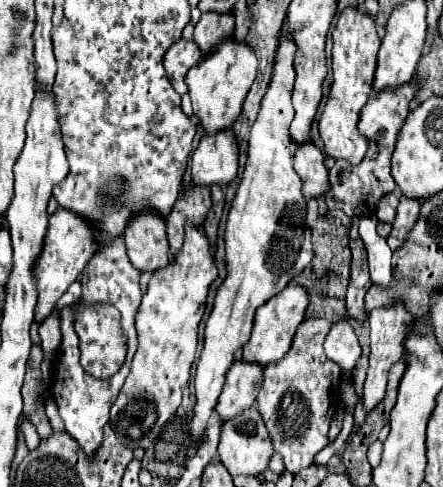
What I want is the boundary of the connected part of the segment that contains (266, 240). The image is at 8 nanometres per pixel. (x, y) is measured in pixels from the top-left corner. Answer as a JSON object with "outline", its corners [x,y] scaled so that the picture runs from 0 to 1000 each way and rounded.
{"outline":[[[639,70],[621,107],[612,172],[589,205],[589,226],[567,263],[553,353],[517,431],[508,468],[512,571],[490,595],[485,624],[463,669],[463,715],[454,723],[440,772],[445,834],[427,871],[436,895],[427,916],[440,916],[463,895],[467,862],[508,784],[508,764],[530,743],[530,727],[567,690],[576,637],[625,608],[693,550],[707,530],[702,472],[688,456],[693,411],[679,398],[679,370],[661,349],[661,292],[652,279],[652,255],[666,234],[657,214],[657,181],[666,164],[661,107],[666,90]]]}

